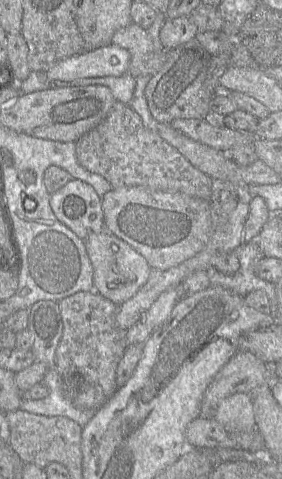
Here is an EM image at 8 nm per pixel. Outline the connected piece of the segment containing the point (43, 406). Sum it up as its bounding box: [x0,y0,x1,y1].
[19,368,96,428]

